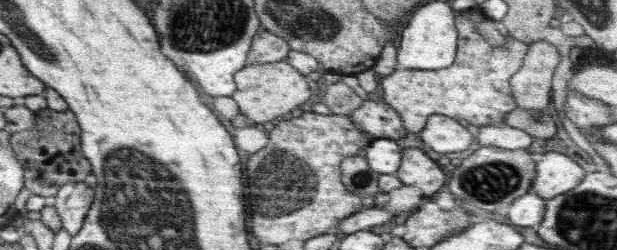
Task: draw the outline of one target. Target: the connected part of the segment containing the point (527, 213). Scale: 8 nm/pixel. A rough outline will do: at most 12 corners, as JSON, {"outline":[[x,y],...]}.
{"outline":[[532,191],[506,209],[514,227],[544,219],[545,201]]}

